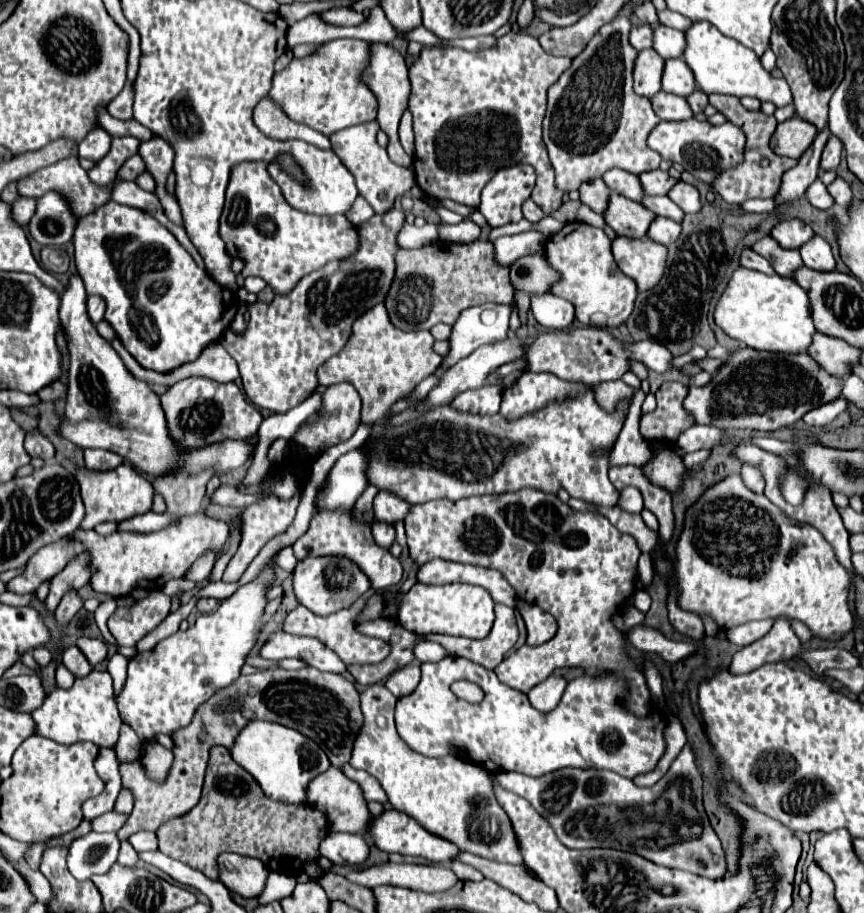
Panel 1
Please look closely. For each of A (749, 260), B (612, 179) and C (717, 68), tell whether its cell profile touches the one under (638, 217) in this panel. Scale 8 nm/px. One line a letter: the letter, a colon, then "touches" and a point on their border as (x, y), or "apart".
A: apart
B: touches (624, 196)
C: apart

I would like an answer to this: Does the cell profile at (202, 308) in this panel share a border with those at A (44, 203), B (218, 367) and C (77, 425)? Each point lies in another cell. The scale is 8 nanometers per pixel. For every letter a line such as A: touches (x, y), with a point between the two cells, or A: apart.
A: touches (74, 230)
B: touches (189, 362)
C: touches (83, 284)

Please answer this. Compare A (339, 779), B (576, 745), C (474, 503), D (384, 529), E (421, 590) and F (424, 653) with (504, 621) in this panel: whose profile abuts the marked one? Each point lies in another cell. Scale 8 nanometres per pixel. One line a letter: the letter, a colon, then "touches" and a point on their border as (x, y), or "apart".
A: apart
B: touches (472, 660)
C: touches (501, 660)
D: apart
E: touches (465, 636)
F: touches (438, 644)

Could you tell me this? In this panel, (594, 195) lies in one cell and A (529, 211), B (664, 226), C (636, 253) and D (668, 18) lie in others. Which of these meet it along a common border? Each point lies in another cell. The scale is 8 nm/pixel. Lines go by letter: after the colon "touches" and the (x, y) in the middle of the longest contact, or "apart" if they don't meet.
A: apart
B: apart
C: apart
D: apart

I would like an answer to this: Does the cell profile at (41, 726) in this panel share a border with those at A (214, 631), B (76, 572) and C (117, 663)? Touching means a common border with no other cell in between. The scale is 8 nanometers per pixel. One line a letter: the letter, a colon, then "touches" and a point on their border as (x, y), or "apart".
A: touches (118, 709)
B: apart
C: touches (112, 683)

